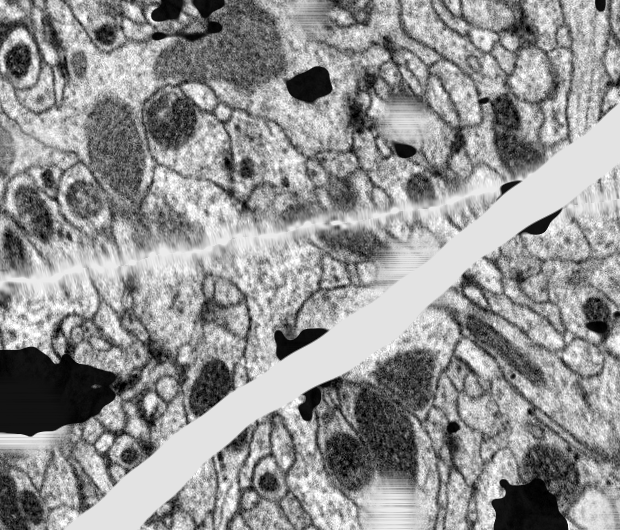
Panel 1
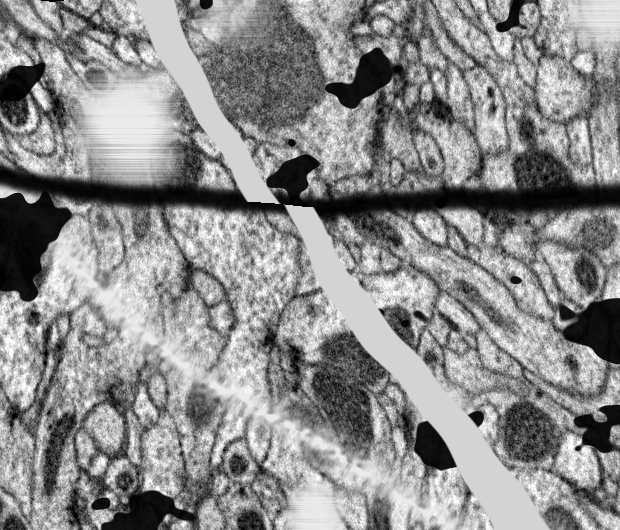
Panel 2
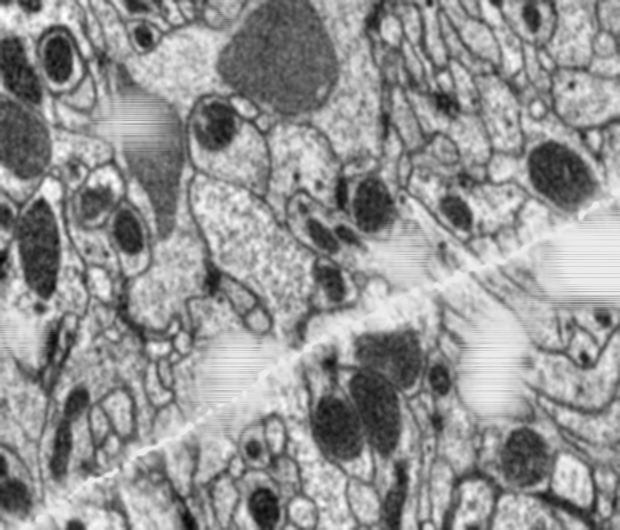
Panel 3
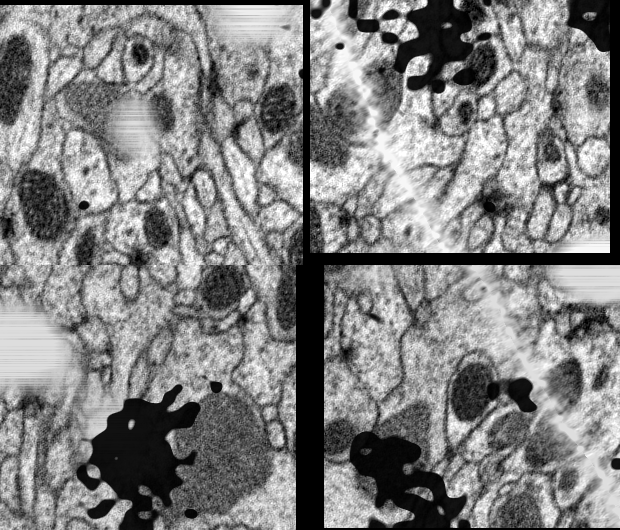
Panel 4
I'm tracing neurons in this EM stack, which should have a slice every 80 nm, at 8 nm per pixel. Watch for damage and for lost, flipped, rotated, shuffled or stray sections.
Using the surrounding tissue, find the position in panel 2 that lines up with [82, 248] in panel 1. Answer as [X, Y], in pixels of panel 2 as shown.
[85, 231]

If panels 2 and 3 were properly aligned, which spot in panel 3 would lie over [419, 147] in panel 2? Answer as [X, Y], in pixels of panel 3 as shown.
[431, 139]

